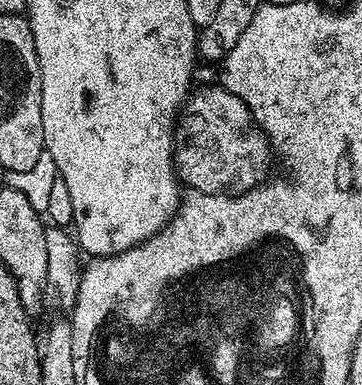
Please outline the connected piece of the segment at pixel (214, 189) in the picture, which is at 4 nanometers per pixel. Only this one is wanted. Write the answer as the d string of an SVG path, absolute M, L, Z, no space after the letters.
M220 83L192 90L179 117L179 144L173 150L173 167L177 170L182 186L188 187L195 193L230 195L256 190L270 176L269 157L271 161L269 138L262 133L261 126L253 120L251 111L243 103L243 99L228 93Z

